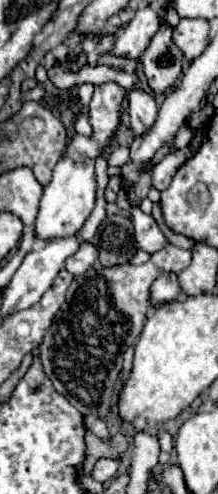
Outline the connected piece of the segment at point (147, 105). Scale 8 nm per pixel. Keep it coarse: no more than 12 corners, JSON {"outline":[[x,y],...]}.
{"outline":[[142,89],[128,93],[130,129],[142,137],[156,123],[156,101]]}

